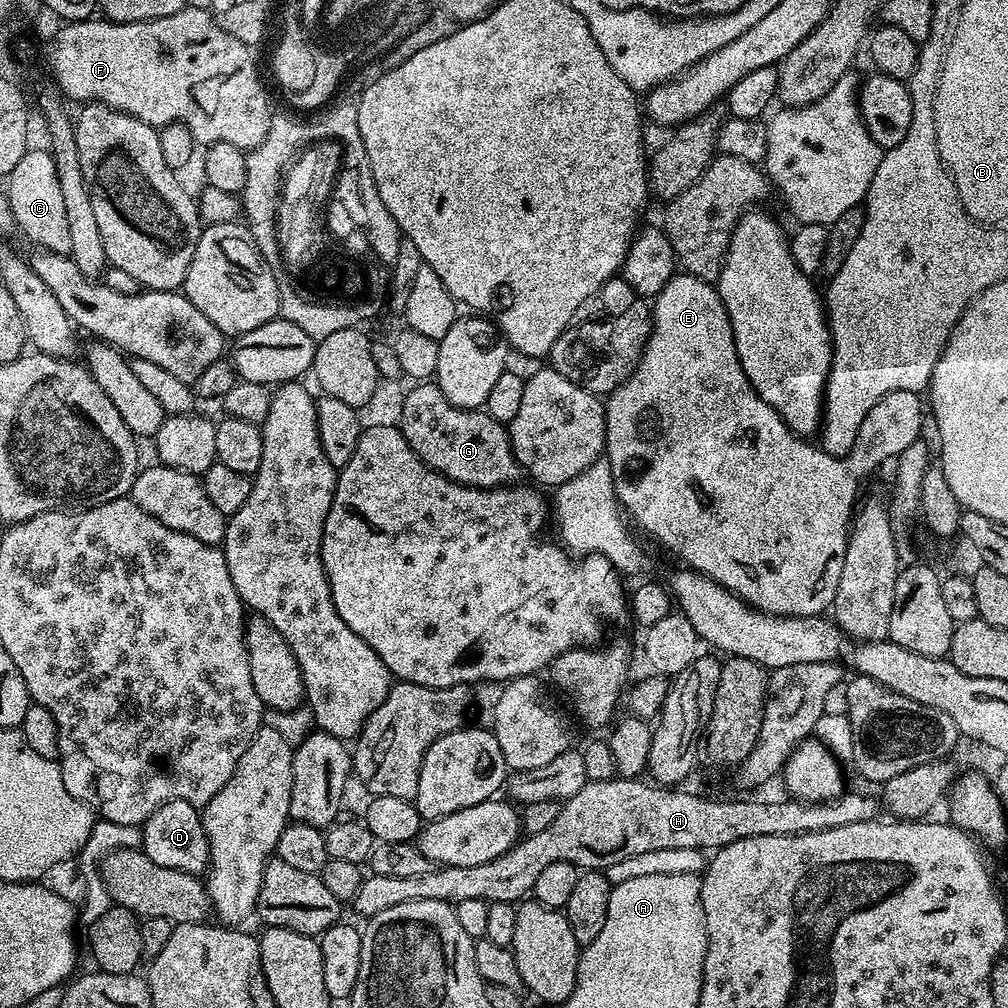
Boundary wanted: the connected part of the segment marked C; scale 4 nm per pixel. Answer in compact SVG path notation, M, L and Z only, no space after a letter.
M33 147L10 170L6 178L8 205L12 211L12 221L17 229L24 231L24 236L37 249L53 252L59 256L70 253L70 226L66 219L66 206L62 203L62 189L58 187L56 163L51 151Z

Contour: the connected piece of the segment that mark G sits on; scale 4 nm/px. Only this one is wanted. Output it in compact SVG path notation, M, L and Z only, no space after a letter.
M416 382L411 385L412 389L404 396L404 405L400 408L400 420L398 419L398 427L400 433L406 438L406 442L414 450L414 454L418 454L418 458L429 468L433 468L435 472L442 473L446 478L450 478L459 484L465 484L471 488L506 488L517 483L516 480L522 476L522 469L520 464L516 461L516 456L512 452L512 444L508 441L508 430L505 425L500 424L494 418L490 418L488 413L483 410L474 408L459 408L451 404L446 398L446 394L442 394L440 387L434 382Z

